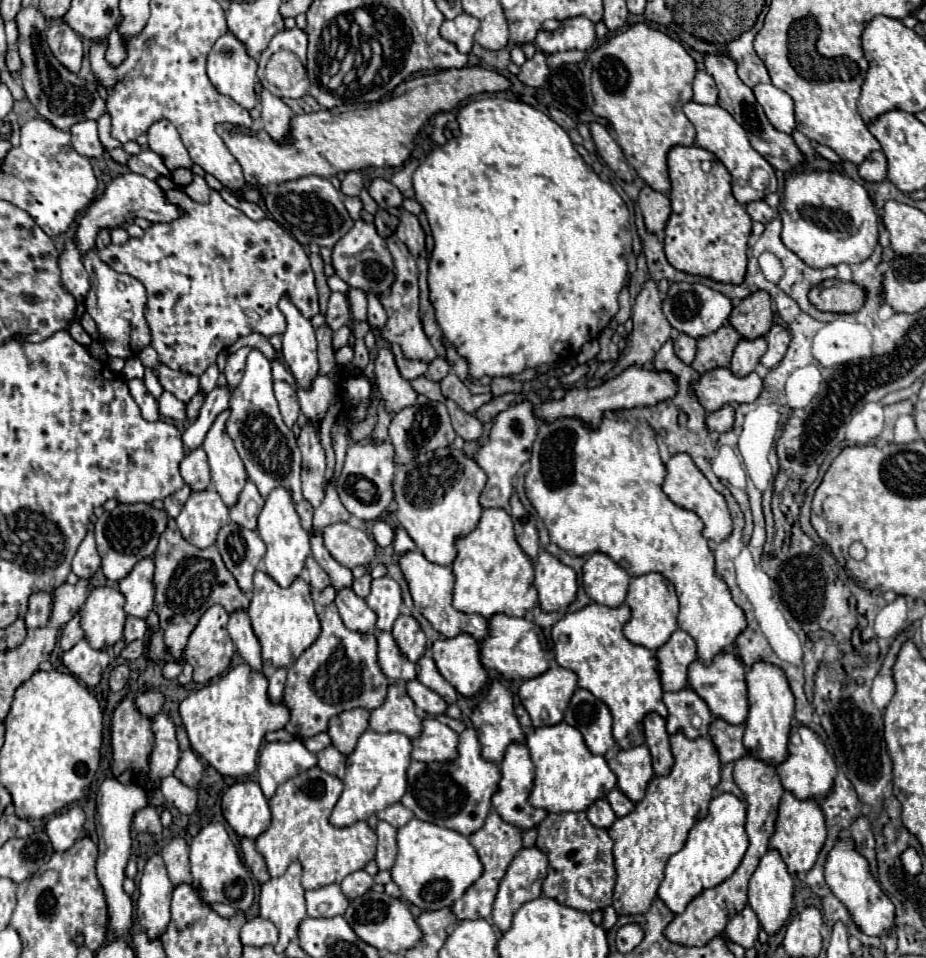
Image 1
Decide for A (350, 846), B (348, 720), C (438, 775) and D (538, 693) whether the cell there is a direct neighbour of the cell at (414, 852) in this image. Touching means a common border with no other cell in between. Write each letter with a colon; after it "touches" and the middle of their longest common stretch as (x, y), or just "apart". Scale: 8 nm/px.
A: apart
B: apart
C: touches (442, 826)
D: apart

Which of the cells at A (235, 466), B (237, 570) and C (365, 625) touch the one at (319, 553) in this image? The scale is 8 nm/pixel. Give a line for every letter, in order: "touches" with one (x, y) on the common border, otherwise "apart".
A: apart
B: apart
C: touches (344, 588)

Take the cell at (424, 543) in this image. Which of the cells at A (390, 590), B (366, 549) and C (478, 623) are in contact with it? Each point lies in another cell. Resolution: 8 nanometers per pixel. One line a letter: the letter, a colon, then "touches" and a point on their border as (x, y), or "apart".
A: apart
B: apart
C: touches (431, 560)

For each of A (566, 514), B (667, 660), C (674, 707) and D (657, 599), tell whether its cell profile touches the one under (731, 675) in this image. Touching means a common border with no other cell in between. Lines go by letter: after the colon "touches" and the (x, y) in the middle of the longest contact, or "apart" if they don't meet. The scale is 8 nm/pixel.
A: touches (713, 657)
B: touches (688, 674)
C: touches (704, 702)
D: apart

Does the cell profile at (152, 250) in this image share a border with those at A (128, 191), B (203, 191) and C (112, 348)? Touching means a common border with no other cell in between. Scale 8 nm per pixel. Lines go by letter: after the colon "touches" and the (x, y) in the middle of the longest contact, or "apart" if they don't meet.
A: touches (171, 204)
B: touches (196, 200)
C: touches (139, 282)

